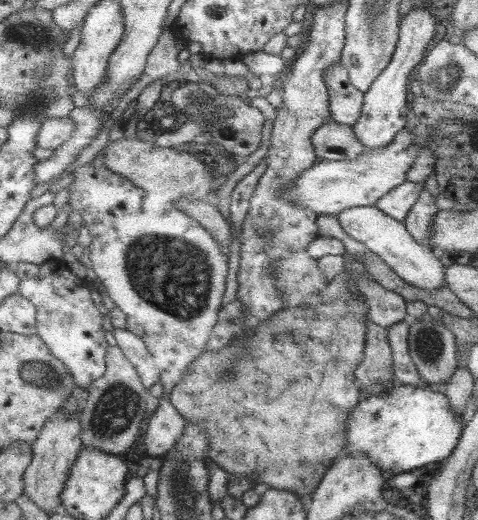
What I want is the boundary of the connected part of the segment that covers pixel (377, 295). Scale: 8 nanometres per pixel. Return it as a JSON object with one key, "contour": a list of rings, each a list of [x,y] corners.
{"contour":[[[367,273],[360,274],[356,283],[368,306],[367,319],[384,329],[409,318],[405,299],[395,291],[380,286]]]}

